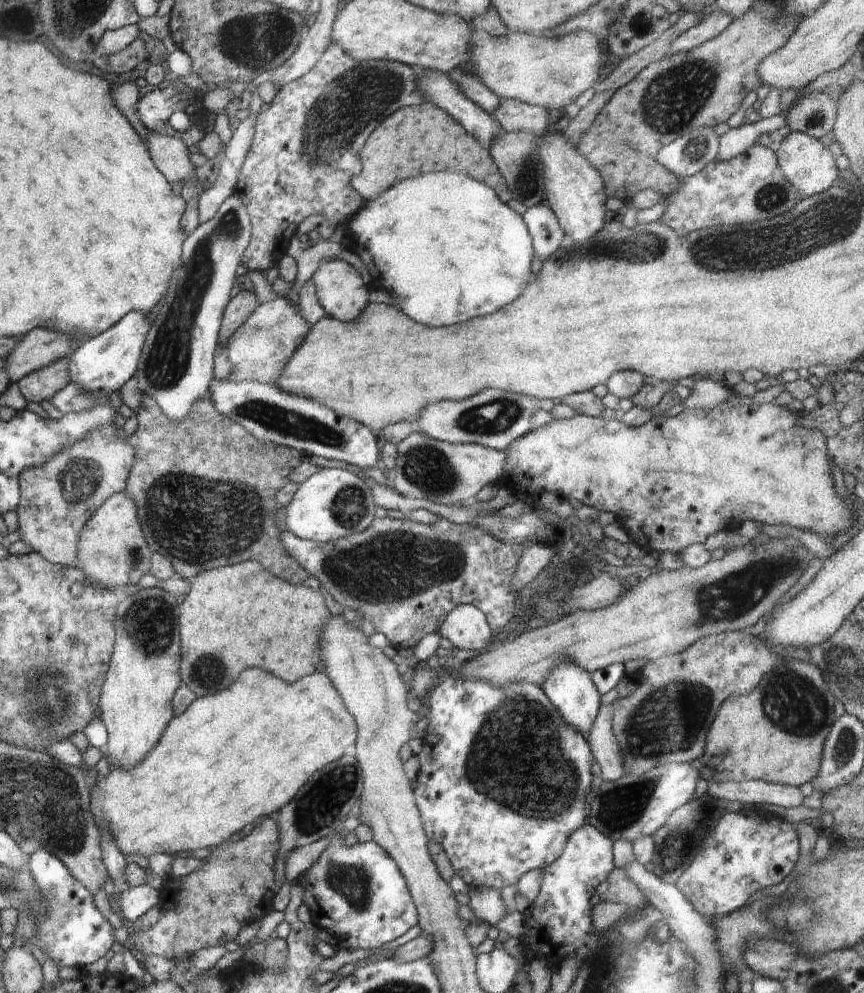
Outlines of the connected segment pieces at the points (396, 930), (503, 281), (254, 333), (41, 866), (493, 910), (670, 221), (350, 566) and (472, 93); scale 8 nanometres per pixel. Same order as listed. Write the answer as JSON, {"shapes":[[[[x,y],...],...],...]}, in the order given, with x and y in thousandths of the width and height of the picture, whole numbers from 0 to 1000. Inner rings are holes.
{"shapes":[[[[389,839],[382,843],[382,850],[373,857],[373,860],[368,863],[368,866],[352,879],[346,882],[345,887],[351,893],[351,908],[356,912],[360,920],[360,928],[367,936],[374,936],[380,938],[387,943],[392,950],[394,954],[410,956],[410,955],[438,955],[454,949],[461,943],[465,943],[469,939],[472,939],[475,935],[484,931],[483,913],[479,912],[478,903],[473,899],[473,891],[469,887],[469,881],[459,871],[459,868],[438,850],[434,846],[427,848],[416,848],[407,852],[397,849],[399,840]]],[[[500,173],[470,179],[461,183],[461,187],[451,187],[447,195],[425,202],[398,230],[406,233],[399,245],[402,250],[422,268],[431,265],[438,273],[436,278],[431,278],[424,272],[428,292],[449,294],[468,316],[495,328],[532,326],[551,318],[569,316],[590,306],[618,278],[613,273],[619,258],[617,242],[605,218],[582,204],[571,188],[565,189],[535,175]]],[[[319,298],[301,304],[287,322],[263,342],[263,346],[251,348],[248,380],[263,384],[319,387],[334,361],[347,350],[360,330],[361,326],[350,318],[345,307],[336,305],[333,301]]],[[[57,856],[37,859],[31,869],[39,888],[57,906],[56,914],[60,918],[41,937],[37,952],[45,954],[53,965],[58,964],[72,980],[87,979],[88,975],[116,967],[133,950],[133,936],[111,914],[108,900],[87,887],[76,871]]],[[[550,893],[542,898],[544,901],[544,909],[549,915],[549,922],[541,927],[541,932],[550,924],[561,926],[569,932],[574,932],[588,918],[581,906],[580,898],[567,893]]],[[[875,143],[861,155],[844,162],[826,161],[804,176],[787,181],[784,191],[766,202],[771,200],[775,206],[764,223],[794,236],[826,227],[889,222],[914,211],[928,197],[906,175],[894,149]]],[[[448,520],[443,523],[434,522],[431,530],[419,537],[410,537],[387,546],[368,546],[361,543],[348,543],[333,534],[331,536],[328,535],[326,538],[328,545],[334,554],[334,559],[340,561],[348,570],[354,570],[354,574],[359,574],[359,578],[363,578],[363,580],[370,584],[370,588],[373,588],[396,610],[405,610],[405,612],[412,614],[416,618],[413,625],[421,624],[420,622],[428,624],[433,628],[435,636],[442,636],[442,638],[448,641],[450,649],[461,655],[469,652],[479,652],[493,638],[500,638],[500,636],[509,634],[521,616],[530,609],[542,607],[553,611],[563,618],[563,622],[566,623],[566,629],[571,631],[573,636],[576,635],[578,632],[581,632],[581,630],[586,630],[586,628],[590,626],[590,623],[595,621],[595,606],[597,602],[601,602],[601,596],[600,593],[594,590],[594,580],[596,579],[601,562],[605,559],[608,549],[587,549],[586,547],[579,546],[574,541],[558,536],[558,533],[546,528],[539,527],[531,529],[520,526],[517,523],[509,522],[503,528],[497,529],[472,522],[455,523]]],[[[530,68],[524,69],[519,77],[532,88],[539,99],[543,99],[563,113],[569,115],[571,111],[575,109],[579,99],[553,78],[544,74],[534,73]]]]}

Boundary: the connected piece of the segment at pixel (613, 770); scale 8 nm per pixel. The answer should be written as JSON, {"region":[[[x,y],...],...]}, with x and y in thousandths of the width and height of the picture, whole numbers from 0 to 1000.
{"region":[[[711,707],[697,709],[686,735],[677,743],[686,754],[688,763],[694,769],[697,783],[701,787],[715,785],[725,779],[719,753],[709,738],[711,716]]]}

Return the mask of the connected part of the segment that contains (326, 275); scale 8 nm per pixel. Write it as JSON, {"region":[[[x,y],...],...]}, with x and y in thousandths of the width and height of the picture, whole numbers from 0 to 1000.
{"region":[[[394,261],[373,265],[359,283],[367,288],[377,317],[394,324],[412,322],[426,307],[426,292],[405,265]]]}

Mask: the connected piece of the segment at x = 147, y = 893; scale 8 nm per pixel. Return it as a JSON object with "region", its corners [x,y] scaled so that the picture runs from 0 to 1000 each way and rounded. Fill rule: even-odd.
{"region":[[[157,891],[140,898],[139,912],[147,927],[155,928],[184,908],[184,898],[174,891]]]}

